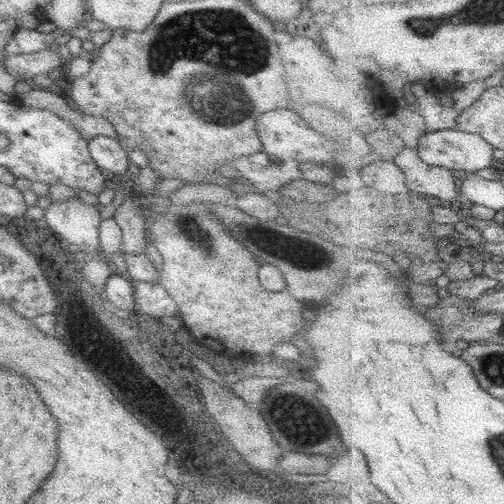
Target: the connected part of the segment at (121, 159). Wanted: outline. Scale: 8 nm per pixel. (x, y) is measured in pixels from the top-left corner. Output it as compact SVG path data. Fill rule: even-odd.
M95 136L88 140L88 151L93 162L103 171L127 176L127 165L130 162L126 149L115 138Z

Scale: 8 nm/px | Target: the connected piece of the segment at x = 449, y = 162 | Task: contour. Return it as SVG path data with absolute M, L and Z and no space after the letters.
M458 129L441 130L423 135L418 146L420 157L429 164L466 173L489 168L493 149L481 135Z

